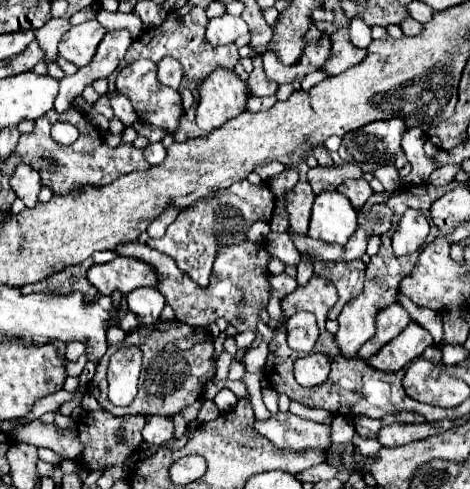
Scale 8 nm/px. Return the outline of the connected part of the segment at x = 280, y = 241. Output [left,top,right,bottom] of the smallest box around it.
[266,233,302,267]

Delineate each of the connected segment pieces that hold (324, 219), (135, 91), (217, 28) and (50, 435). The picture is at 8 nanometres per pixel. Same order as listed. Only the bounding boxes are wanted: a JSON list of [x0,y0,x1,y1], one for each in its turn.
[[308,191,358,245],[116,59,184,135],[208,15,248,45],[8,419,82,459]]

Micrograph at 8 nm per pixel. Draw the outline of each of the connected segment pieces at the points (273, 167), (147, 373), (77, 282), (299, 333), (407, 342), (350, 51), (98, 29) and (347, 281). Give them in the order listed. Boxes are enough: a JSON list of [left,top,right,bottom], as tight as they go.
[[256,161,286,183],[90,319,216,417],[22,259,98,303],[286,313,318,353],[368,321,434,371],[324,27,366,75],[58,19,106,67],[314,261,366,319]]

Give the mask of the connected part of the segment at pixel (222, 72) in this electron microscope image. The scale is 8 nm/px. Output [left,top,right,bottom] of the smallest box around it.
[196,69,246,133]

